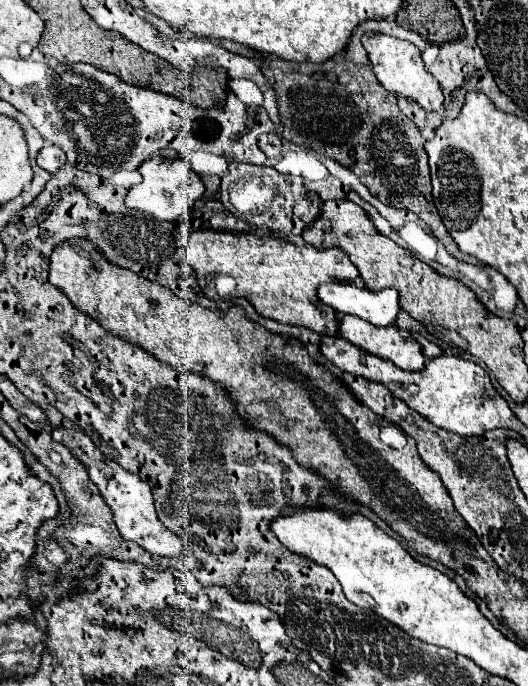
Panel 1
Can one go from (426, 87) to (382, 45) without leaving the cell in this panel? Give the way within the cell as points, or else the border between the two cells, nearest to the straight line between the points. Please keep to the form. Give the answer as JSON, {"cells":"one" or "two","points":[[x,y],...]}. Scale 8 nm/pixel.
{"cells":"one","points":[[404,77]]}

